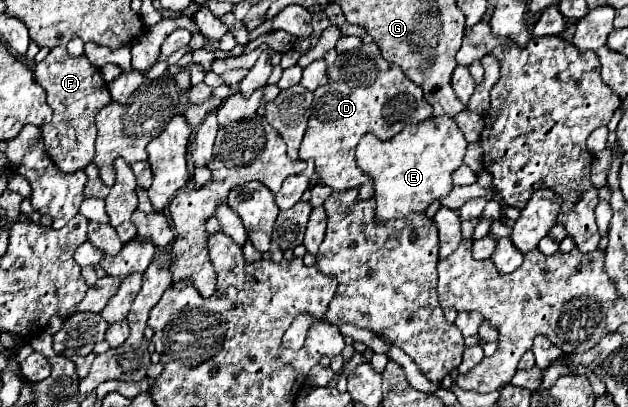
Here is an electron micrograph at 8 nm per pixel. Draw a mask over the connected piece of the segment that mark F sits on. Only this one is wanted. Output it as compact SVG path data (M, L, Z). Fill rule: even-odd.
M56 47L48 53L48 57L42 63L34 65L32 73L36 83L40 83L40 87L46 91L48 105L54 111L52 121L42 125L46 153L62 173L74 173L78 169L84 169L94 157L94 117L102 107L110 103L108 87L100 75L100 69L90 65L90 61L84 55L68 57L66 47Z

